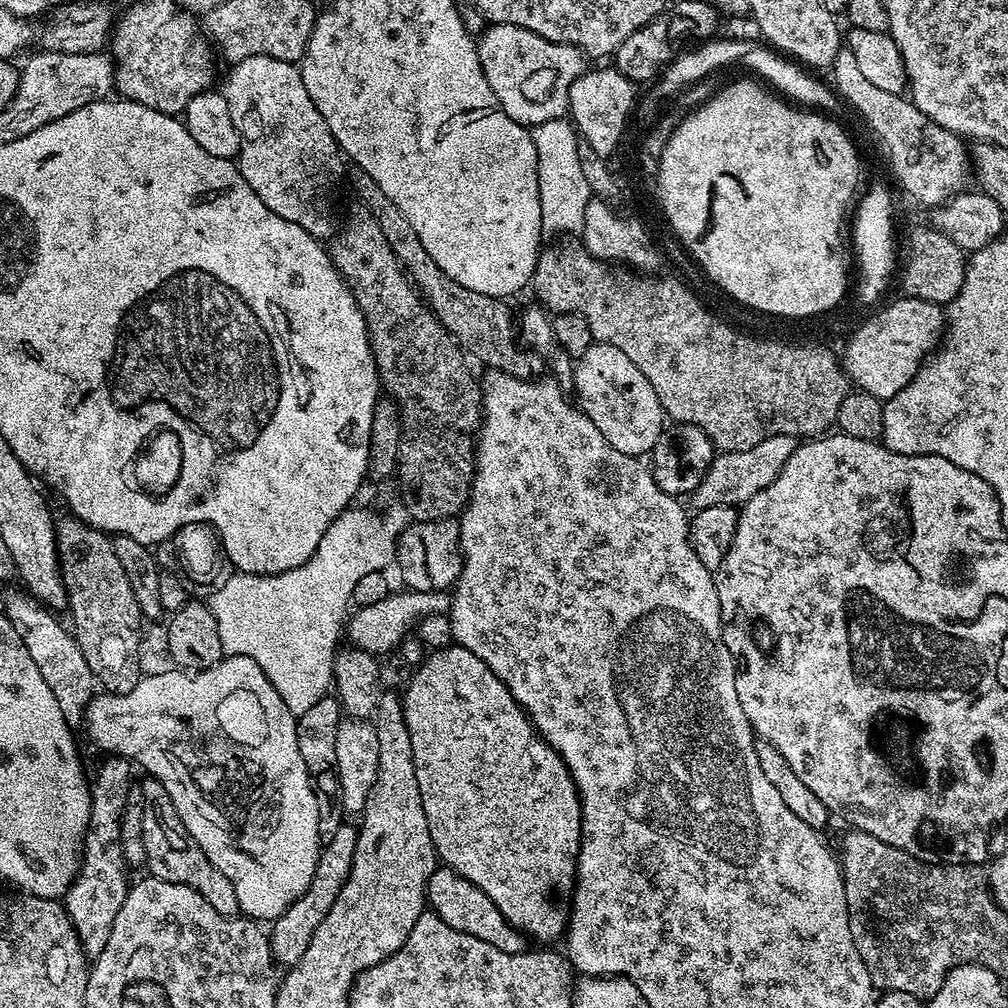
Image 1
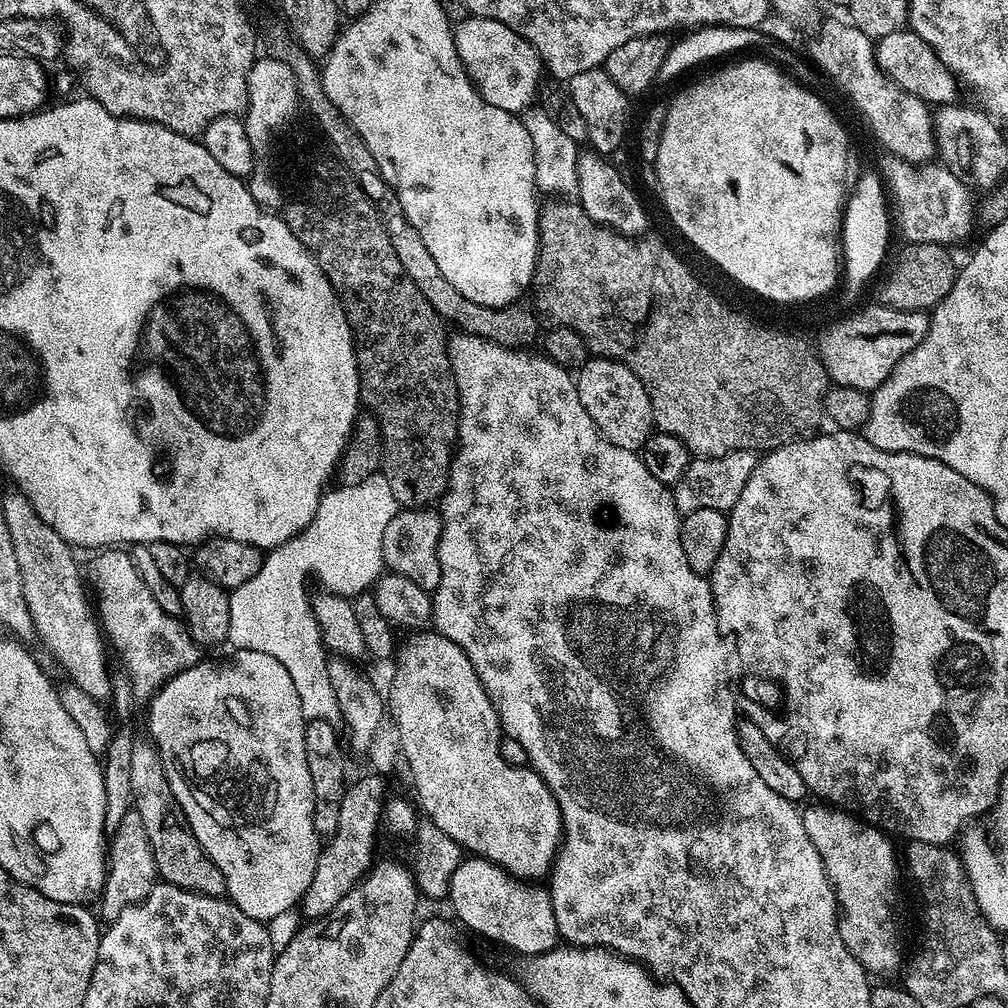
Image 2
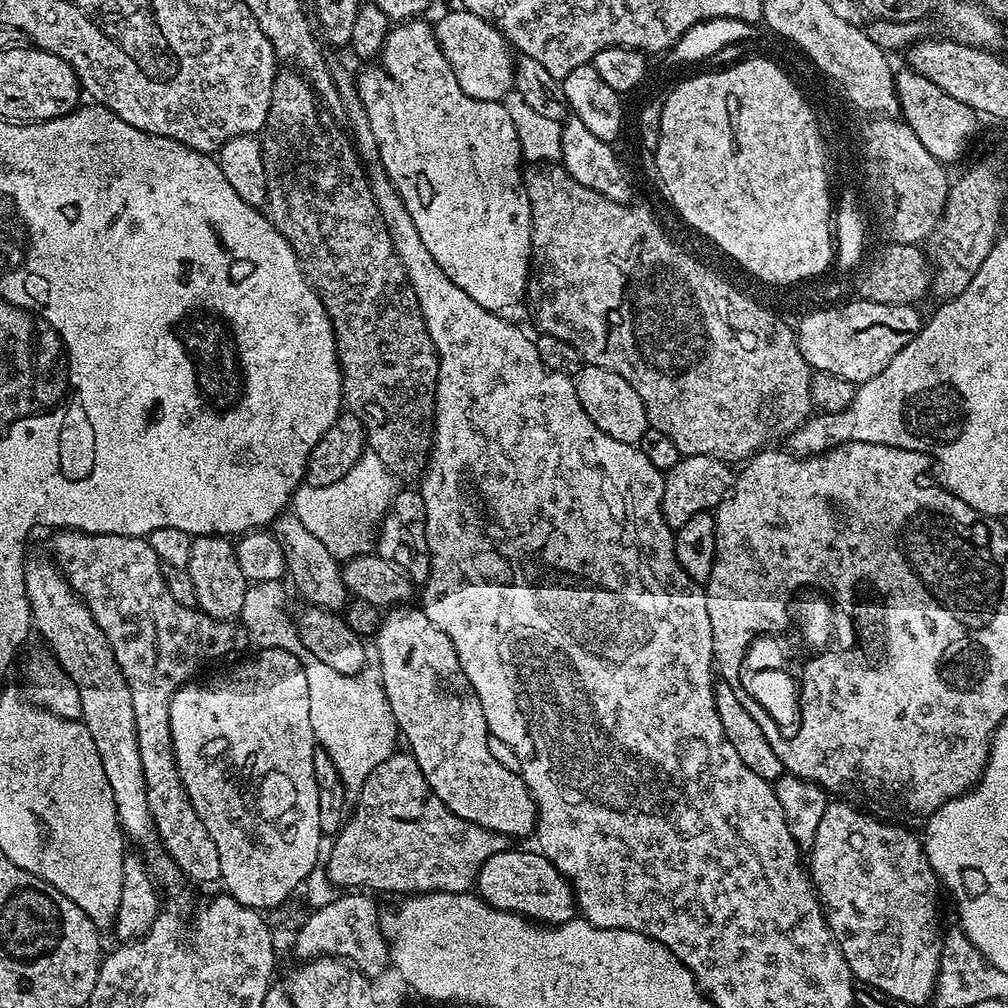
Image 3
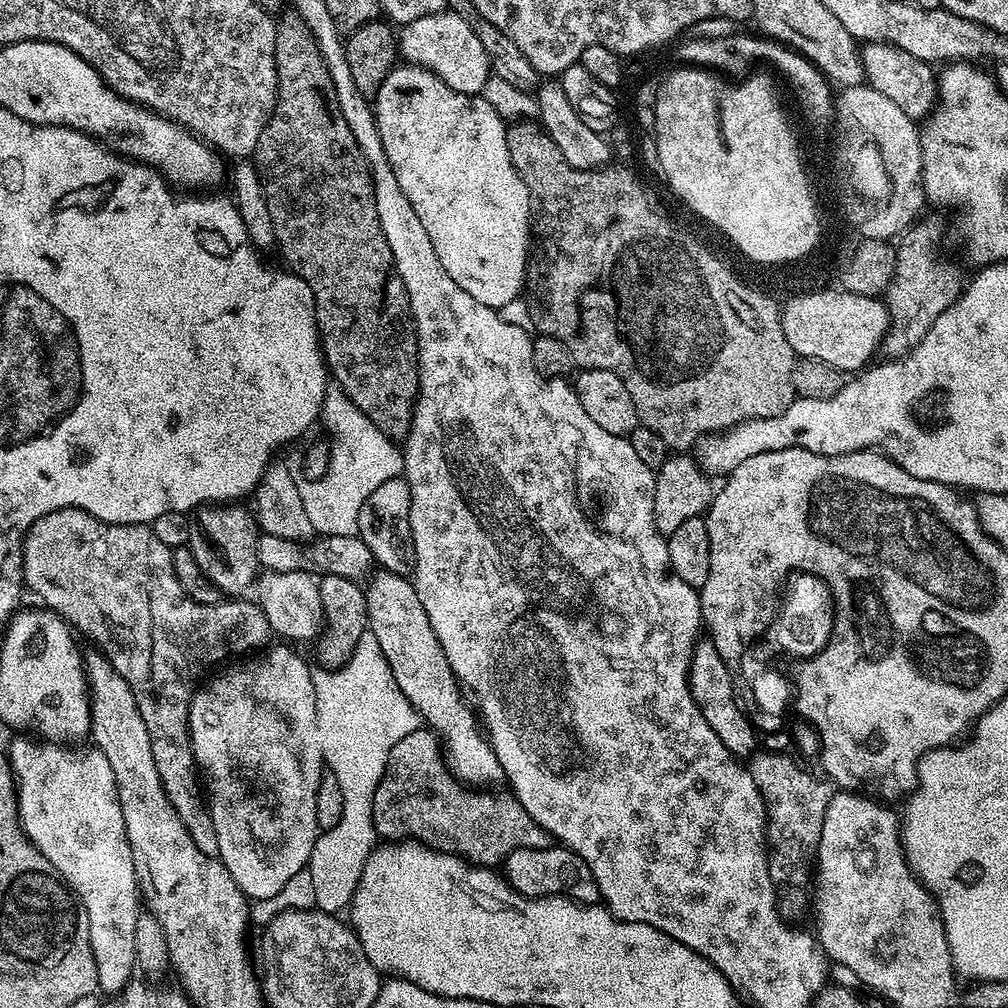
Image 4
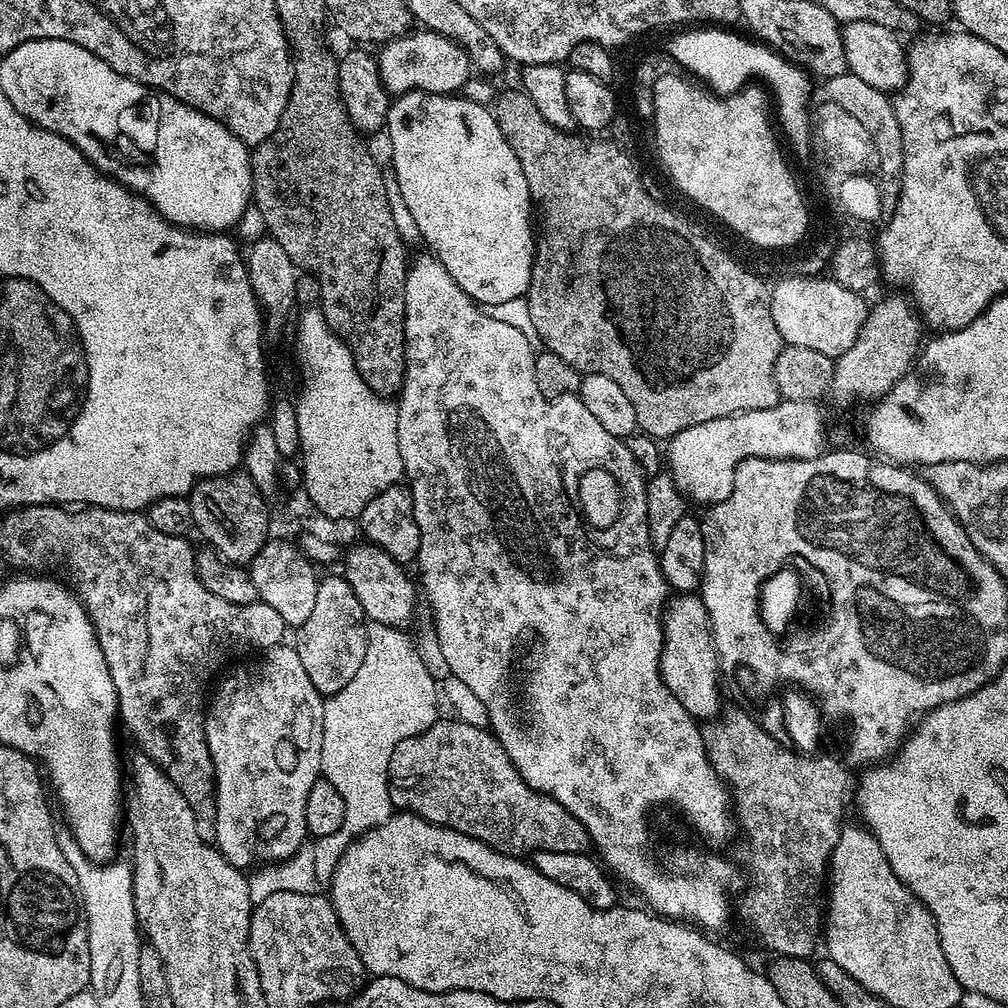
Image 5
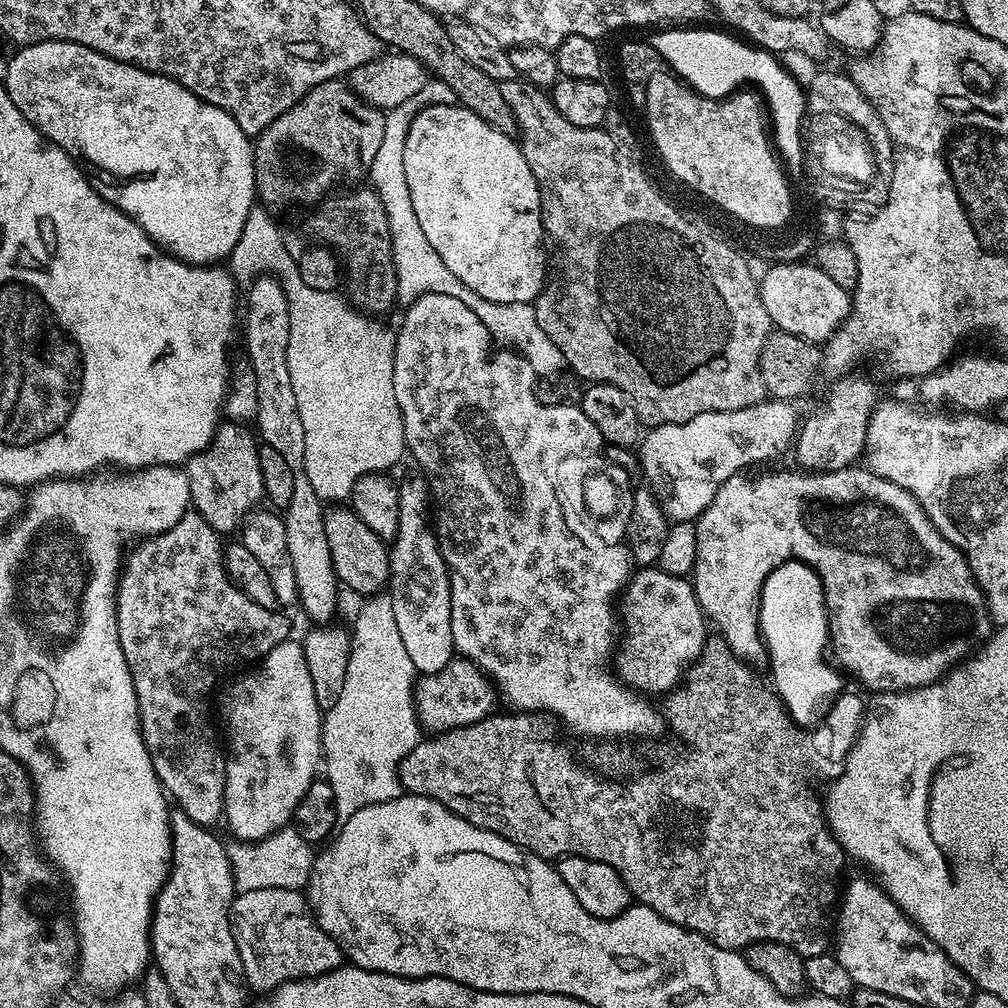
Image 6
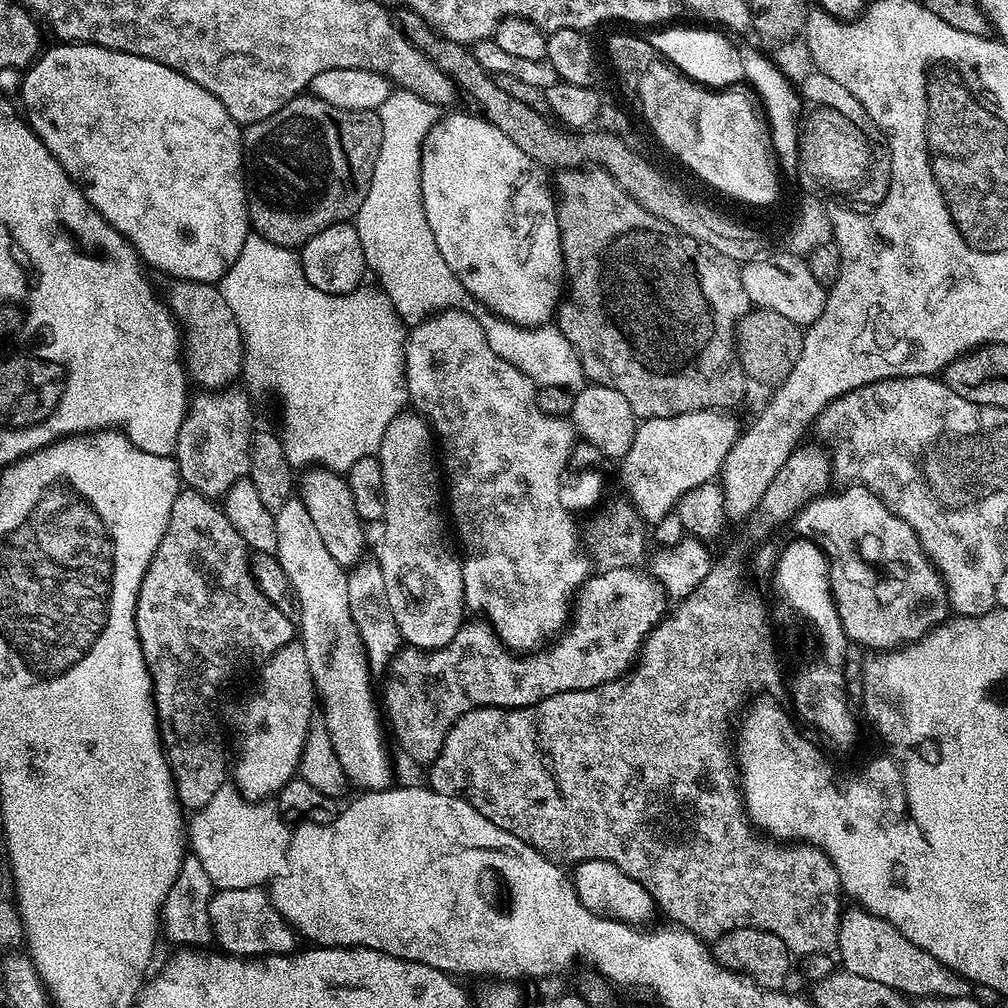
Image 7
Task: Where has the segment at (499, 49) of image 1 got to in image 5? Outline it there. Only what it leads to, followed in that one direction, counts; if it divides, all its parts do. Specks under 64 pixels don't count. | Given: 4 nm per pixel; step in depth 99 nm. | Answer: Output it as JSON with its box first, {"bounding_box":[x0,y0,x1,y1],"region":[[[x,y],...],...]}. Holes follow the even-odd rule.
{"bounding_box":[379,30,473,94],"region":[[[409,30],[379,49],[380,77],[390,94],[401,92],[438,92],[456,94],[473,75],[467,54],[450,38],[427,30]]]}

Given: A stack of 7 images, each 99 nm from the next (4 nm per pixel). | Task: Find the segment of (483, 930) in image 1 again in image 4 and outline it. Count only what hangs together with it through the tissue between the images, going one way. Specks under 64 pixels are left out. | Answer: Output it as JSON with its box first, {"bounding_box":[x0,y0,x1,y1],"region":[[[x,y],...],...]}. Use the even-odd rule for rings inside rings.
{"bounding_box":[502,846,601,904],"region":[[[563,846],[514,850],[514,854],[502,861],[502,875],[515,892],[521,892],[524,896],[565,895],[578,904],[601,903],[598,882],[594,882],[590,866],[586,866],[586,862],[578,858],[578,854]]]}

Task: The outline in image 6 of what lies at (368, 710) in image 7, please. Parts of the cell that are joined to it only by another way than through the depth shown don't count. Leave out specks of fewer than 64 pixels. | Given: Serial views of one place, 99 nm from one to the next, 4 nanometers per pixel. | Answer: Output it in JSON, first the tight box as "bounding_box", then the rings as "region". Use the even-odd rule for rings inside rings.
{"bounding_box":[242,275,339,624],"region":[[[263,275],[256,277],[249,285],[246,298],[246,324],[242,326],[244,344],[248,363],[255,376],[258,391],[258,410],[254,421],[257,435],[263,445],[277,451],[293,471],[293,497],[290,504],[283,509],[282,519],[286,526],[287,553],[290,554],[291,566],[295,570],[298,583],[297,601],[300,607],[316,624],[329,623],[333,618],[338,600],[339,581],[333,570],[330,558],[329,542],[326,540],[324,502],[318,498],[314,486],[305,471],[306,438],[302,418],[298,415],[298,402],[291,385],[290,370],[286,363],[286,350],[289,346],[290,324],[289,306],[285,292],[276,277]]]}

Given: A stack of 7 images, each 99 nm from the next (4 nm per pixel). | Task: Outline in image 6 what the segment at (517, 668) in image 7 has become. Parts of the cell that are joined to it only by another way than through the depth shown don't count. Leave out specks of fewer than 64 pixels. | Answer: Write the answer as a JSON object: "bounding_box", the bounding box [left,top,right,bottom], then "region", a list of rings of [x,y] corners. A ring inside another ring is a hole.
{"bounding_box":[414,566,710,734],"region":[[[644,566],[628,581],[623,600],[622,646],[614,652],[614,671],[625,684],[642,694],[667,694],[702,654],[710,636],[692,581],[666,574],[659,566]],[[453,658],[438,674],[420,676],[414,689],[416,718],[421,729],[428,734],[449,732],[465,728],[497,711],[498,693],[495,684],[481,672],[476,664],[463,658]]]}

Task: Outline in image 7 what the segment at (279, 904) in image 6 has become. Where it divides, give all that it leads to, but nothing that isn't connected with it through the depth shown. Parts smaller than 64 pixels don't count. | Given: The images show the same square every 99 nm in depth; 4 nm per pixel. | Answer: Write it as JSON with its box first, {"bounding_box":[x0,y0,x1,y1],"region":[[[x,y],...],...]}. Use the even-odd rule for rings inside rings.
{"bounding_box":[210,888,298,958],"region":[[[264,888],[215,891],[210,910],[215,943],[227,955],[259,958],[264,955],[289,955],[298,941],[295,929],[286,923]],[[296,944],[296,945],[295,945]]]}

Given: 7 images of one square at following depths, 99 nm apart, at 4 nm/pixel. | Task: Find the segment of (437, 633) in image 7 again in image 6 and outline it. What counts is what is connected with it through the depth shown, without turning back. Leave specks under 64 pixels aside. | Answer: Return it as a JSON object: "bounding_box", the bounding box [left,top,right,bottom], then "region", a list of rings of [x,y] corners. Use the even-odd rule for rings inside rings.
{"bounding_box":[390,479,454,676],"region":[[[423,479],[408,480],[399,485],[398,534],[391,541],[390,606],[394,610],[394,622],[398,622],[406,654],[414,662],[420,676],[438,674],[454,658],[450,634],[450,584],[440,544],[430,523],[430,493]]]}

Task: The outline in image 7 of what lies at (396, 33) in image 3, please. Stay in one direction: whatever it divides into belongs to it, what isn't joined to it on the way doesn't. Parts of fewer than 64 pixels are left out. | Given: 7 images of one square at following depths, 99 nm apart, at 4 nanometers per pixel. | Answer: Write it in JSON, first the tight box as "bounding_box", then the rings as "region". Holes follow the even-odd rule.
{"bounding_box":[420,112,566,328],"region":[[[456,112],[453,116],[441,115],[440,121],[424,135],[424,145],[420,150],[420,185],[422,186],[422,202],[426,210],[426,222],[430,222],[430,230],[434,230],[434,242],[438,242],[438,250],[442,250],[442,258],[446,258],[446,266],[454,270],[458,282],[466,286],[466,290],[478,303],[484,304],[502,319],[530,328],[547,325],[553,319],[566,288],[564,251],[558,230],[556,201],[549,177],[547,180],[544,175],[546,172],[541,165],[531,160],[526,154],[522,154],[522,150],[518,150],[518,146],[514,146],[514,142],[510,142],[510,138],[506,138],[506,134],[498,130],[498,126],[494,126],[479,114],[467,116],[464,112]]]}

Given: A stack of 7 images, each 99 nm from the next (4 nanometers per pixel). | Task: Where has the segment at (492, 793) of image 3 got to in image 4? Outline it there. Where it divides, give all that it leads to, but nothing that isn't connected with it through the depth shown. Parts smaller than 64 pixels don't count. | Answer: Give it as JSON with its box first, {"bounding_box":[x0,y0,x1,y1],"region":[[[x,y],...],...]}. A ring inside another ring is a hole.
{"bounding_box":[363,570,504,786],"region":[[[380,570],[367,581],[363,591],[368,611],[367,631],[378,638],[404,697],[416,708],[421,721],[440,737],[452,775],[465,786],[499,785],[496,783],[504,780],[502,766],[491,743],[482,735],[473,705],[464,704],[462,685],[454,670],[450,670],[446,654],[442,654],[442,642],[438,642],[438,634],[434,634],[434,626],[430,626],[430,618],[426,618],[426,609],[418,599],[411,579]]]}

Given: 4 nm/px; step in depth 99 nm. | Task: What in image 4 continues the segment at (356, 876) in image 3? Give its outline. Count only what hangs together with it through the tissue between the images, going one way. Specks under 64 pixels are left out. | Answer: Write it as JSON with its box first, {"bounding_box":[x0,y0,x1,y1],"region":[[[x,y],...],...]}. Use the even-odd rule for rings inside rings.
{"bounding_box":[374,726,549,866],"region":[[[421,726],[406,734],[406,738],[402,738],[402,742],[390,750],[382,782],[374,792],[374,826],[377,837],[384,842],[419,840],[429,848],[452,852],[477,866],[499,865],[507,856],[514,854],[514,850],[549,847],[548,832],[538,826],[538,822],[526,812],[516,797],[507,791],[496,791],[500,790],[473,790],[461,784],[446,763],[440,737]]]}

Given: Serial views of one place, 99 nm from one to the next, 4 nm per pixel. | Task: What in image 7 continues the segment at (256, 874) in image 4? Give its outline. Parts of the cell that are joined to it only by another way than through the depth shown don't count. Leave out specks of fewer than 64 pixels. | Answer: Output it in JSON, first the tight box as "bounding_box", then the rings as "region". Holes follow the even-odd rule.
{"bounding_box":[232,642,314,802],"region":[[[300,642],[282,646],[259,669],[259,676],[252,697],[238,705],[232,716],[236,744],[240,747],[234,752],[234,783],[244,798],[253,802],[275,797],[297,775],[314,709],[310,665]]]}

